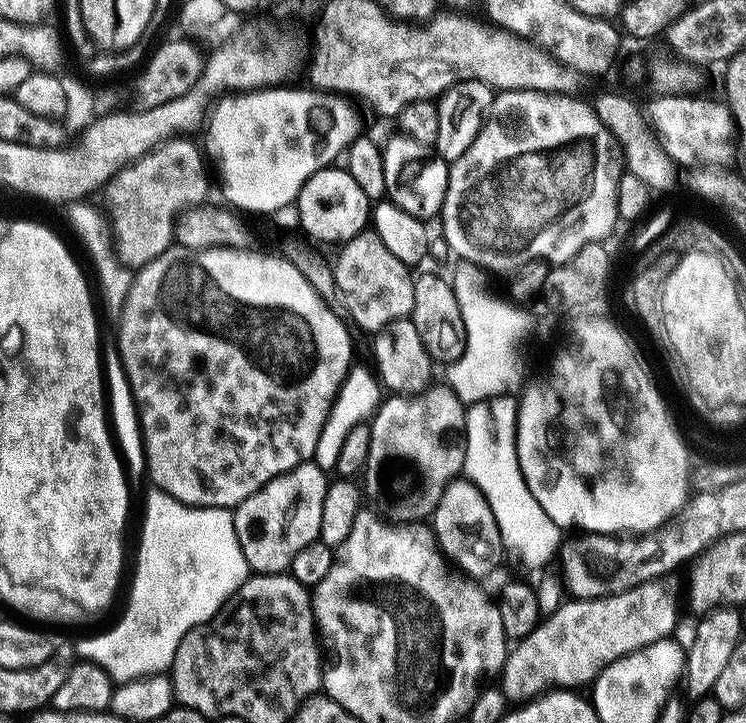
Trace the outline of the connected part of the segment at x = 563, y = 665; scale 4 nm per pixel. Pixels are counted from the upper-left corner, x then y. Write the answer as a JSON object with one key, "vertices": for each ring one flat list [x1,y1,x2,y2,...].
{"vertices":[[663,579,650,580,625,592,596,600,565,599,560,608,539,621,531,634,515,641,509,651,504,671,498,678,506,699,509,702,527,702,553,690,583,689,583,684,584,687,591,685,596,676,610,666,610,662,659,640,669,639,676,628,676,596,664,583]]}

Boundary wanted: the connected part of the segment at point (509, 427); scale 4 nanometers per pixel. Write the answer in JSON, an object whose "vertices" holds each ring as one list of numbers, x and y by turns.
{"vertices":[[515,395,495,396,492,400,483,400,477,404,467,405,464,418,464,437,466,438,466,458,463,475,484,495,490,510,494,510,494,522,498,522,498,530,502,534,505,553,516,560,524,568,547,569,547,564,557,559,562,543,562,530,538,506,538,498,530,494,530,486,526,486,526,478,522,478,522,470,518,466,518,450,516,449,516,409,518,400]]}

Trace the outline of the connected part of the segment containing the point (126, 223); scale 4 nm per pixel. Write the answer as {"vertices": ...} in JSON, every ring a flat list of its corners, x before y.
{"vertices":[[173,138,164,140,150,149,144,156,133,164,127,164,119,172,115,172,112,179,104,185,102,197,108,203,106,215,111,223,112,238,115,241,116,255,120,262,131,270,145,268,158,254,167,248,173,247,176,235,176,222,181,213,190,208,199,208,209,199,208,196,208,168,206,156,192,138]]}

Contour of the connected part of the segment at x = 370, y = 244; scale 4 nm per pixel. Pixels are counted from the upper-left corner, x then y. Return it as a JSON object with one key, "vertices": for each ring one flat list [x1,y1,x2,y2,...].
{"vertices":[[371,230,359,232,354,239,344,241,337,252,340,253,336,256,336,262,334,260,332,273,336,279,339,303,344,303,344,308,348,311,349,316,347,316,347,319,353,325,356,323,362,331,375,334,381,332,390,322,411,317,412,307,414,306,413,273,408,273,411,272,409,265,403,264,401,260,394,258,394,254,390,254,390,250,386,250,382,238,378,238,376,232]]}

